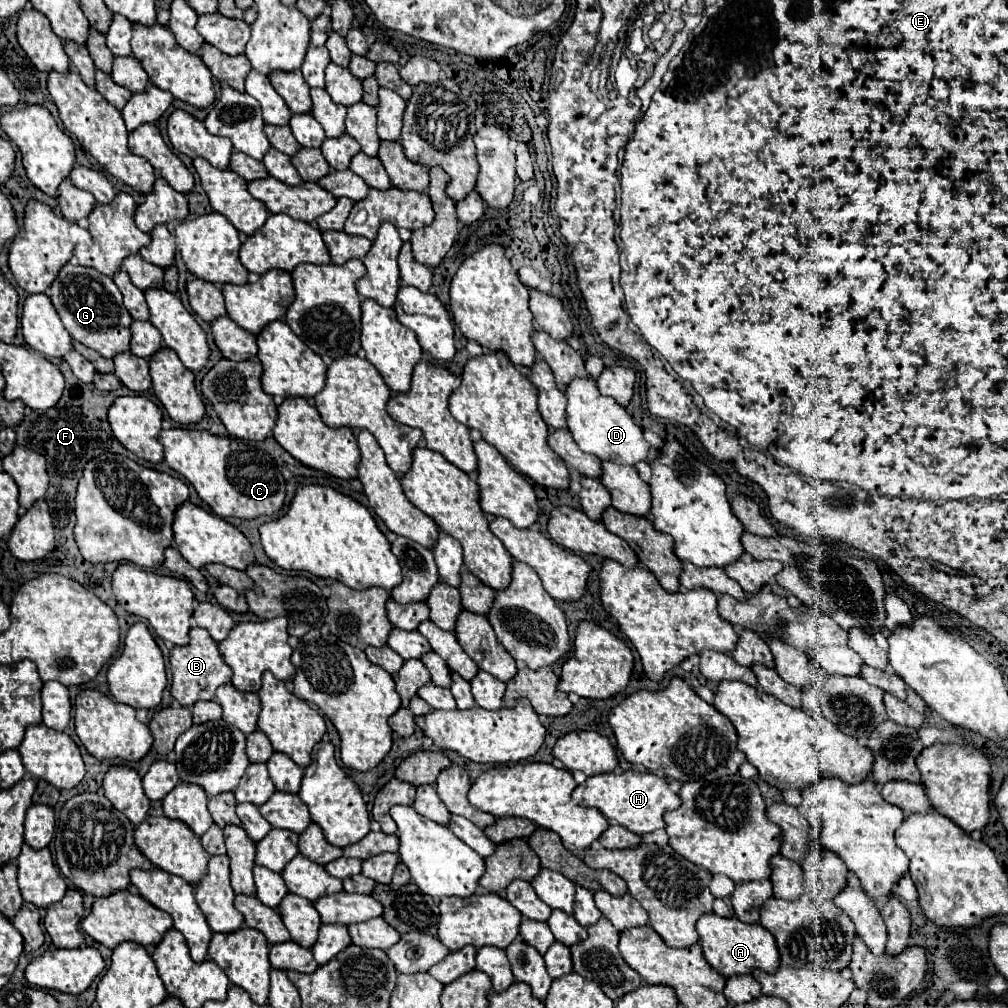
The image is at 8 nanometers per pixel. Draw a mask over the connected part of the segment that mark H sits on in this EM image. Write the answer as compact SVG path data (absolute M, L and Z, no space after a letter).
M623 772L623 774L597 774L579 784L571 796L571 800L579 806L597 808L609 822L621 824L635 834L655 832L657 828L665 828L663 814L667 810L677 810L681 806L681 798L671 792L665 778L655 774L639 774L639 772Z

